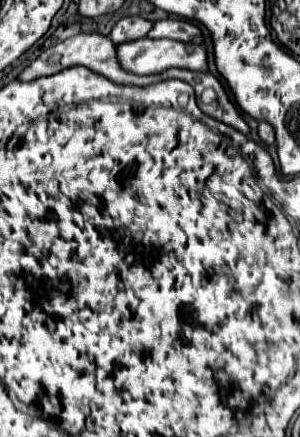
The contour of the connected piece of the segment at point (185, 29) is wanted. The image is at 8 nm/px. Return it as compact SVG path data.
M164 19L164 21L156 21L148 33L150 39L174 39L174 41L182 41L182 43L202 43L202 33L200 29L190 23L190 21L182 21L182 19Z

